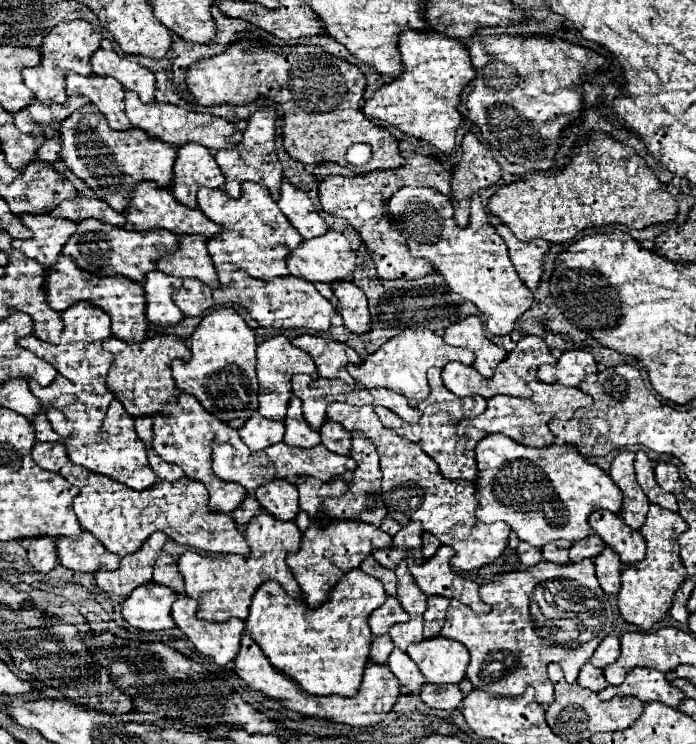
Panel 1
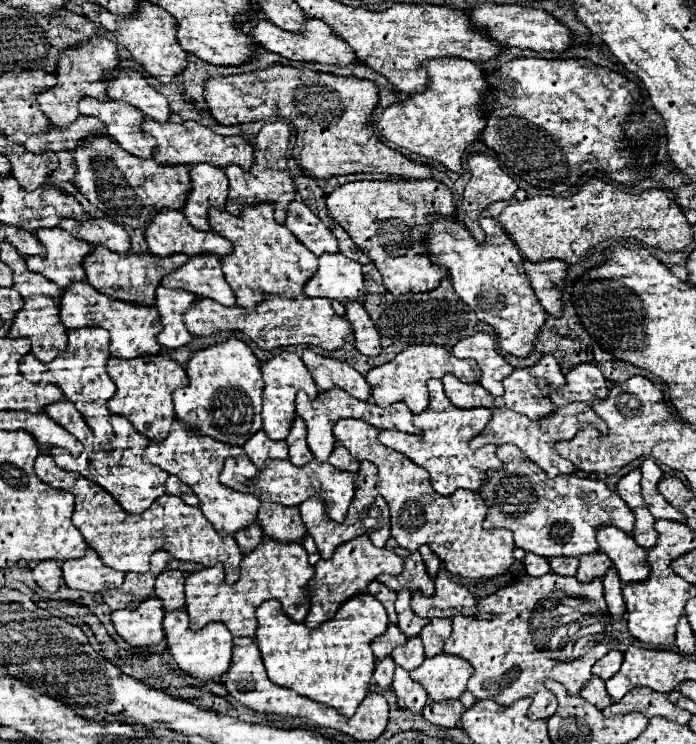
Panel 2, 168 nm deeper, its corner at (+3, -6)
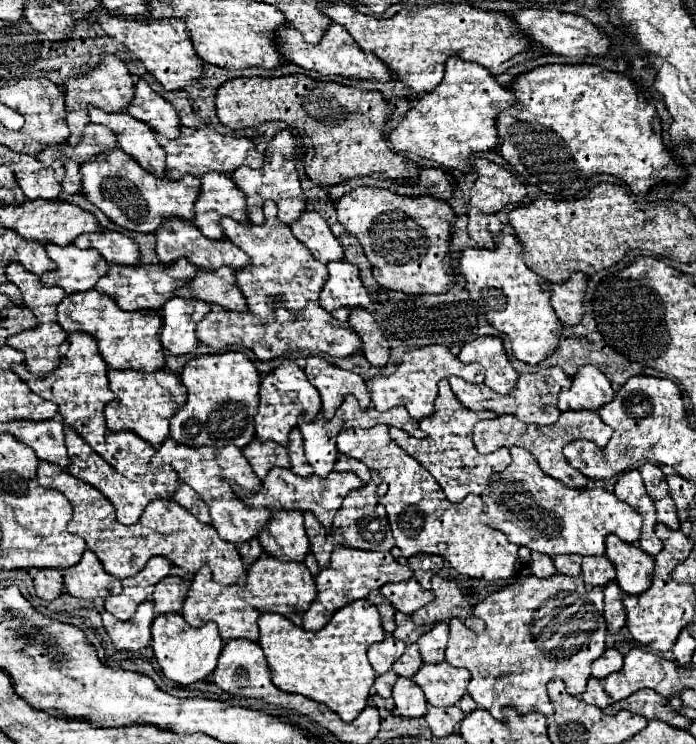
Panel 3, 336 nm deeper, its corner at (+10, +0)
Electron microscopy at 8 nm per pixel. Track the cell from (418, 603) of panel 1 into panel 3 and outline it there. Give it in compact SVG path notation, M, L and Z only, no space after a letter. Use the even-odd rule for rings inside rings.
M396 611L394 621L396 621L396 629L394 629L392 635L394 635L396 639L402 639L404 643L414 643L414 641L420 637L420 633L426 633L426 631L428 631L426 627L416 625L416 623L410 619L410 615L404 615L404 613L400 613L400 611Z

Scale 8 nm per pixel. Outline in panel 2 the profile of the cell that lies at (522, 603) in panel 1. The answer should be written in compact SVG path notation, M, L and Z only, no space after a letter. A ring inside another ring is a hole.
M547 573L547 575L543 575L543 577L529 577L529 575L525 575L519 583L499 589L499 591L495 593L495 603L499 603L499 613L495 613L491 621L471 621L471 617L455 615L455 617L453 617L453 633L451 633L451 637L447 639L447 643L445 643L445 653L447 653L447 655L455 655L455 657L461 657L461 659L469 661L469 663L471 663L471 667L475 669L473 677L471 677L471 679L469 679L469 683L467 683L467 689L475 695L475 699L491 699L491 701L495 701L495 703L499 703L499 705L505 705L505 707L507 707L507 705L511 705L511 703L513 703L513 701L517 701L517 699L531 697L531 717L533 717L533 719L549 719L549 717L555 713L555 697L553 697L553 693L551 693L551 691L547 691L547 689L545 689L545 681L547 681L547 679L561 681L561 683L567 687L569 695L579 695L579 691L581 691L581 689L589 683L589 679L593 677L591 667L595 665L595 661L599 661L601 657L605 657L605 655L607 655L607 651L609 651L609 641L611 641L611 637L609 637L609 633L603 633L603 629L607 627L607 621L609 621L611 617L609 617L609 613L607 613L605 599L603 599L603 583L601 583L601 579L595 579L595 581L591 581L591 583L581 583L581 581L577 581L575 577L561 577L561 575L557 575L557 573ZM557 591L561 591L561 593L565 593L565 595L569 595L569 597L577 597L577 599L587 599L587 601L591 601L591 603L593 603L593 607L595 607L593 615L597 615L597 623L593 623L593 625L595 625L595 629L601 629L601 633L599 633L599 631L595 631L595 629L581 629L581 625L579 625L579 623L557 625L557 623L555 623L555 619L553 619L553 607L549 605L549 599L553 599L553 595L555 595Z

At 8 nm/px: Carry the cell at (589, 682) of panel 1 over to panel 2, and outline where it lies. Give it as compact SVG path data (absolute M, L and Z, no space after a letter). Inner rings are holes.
M593 677L581 691L581 697L587 699L591 705L595 705L597 709L605 709L611 705L611 697L607 695L607 689L605 689L605 681L599 679L599 677Z

